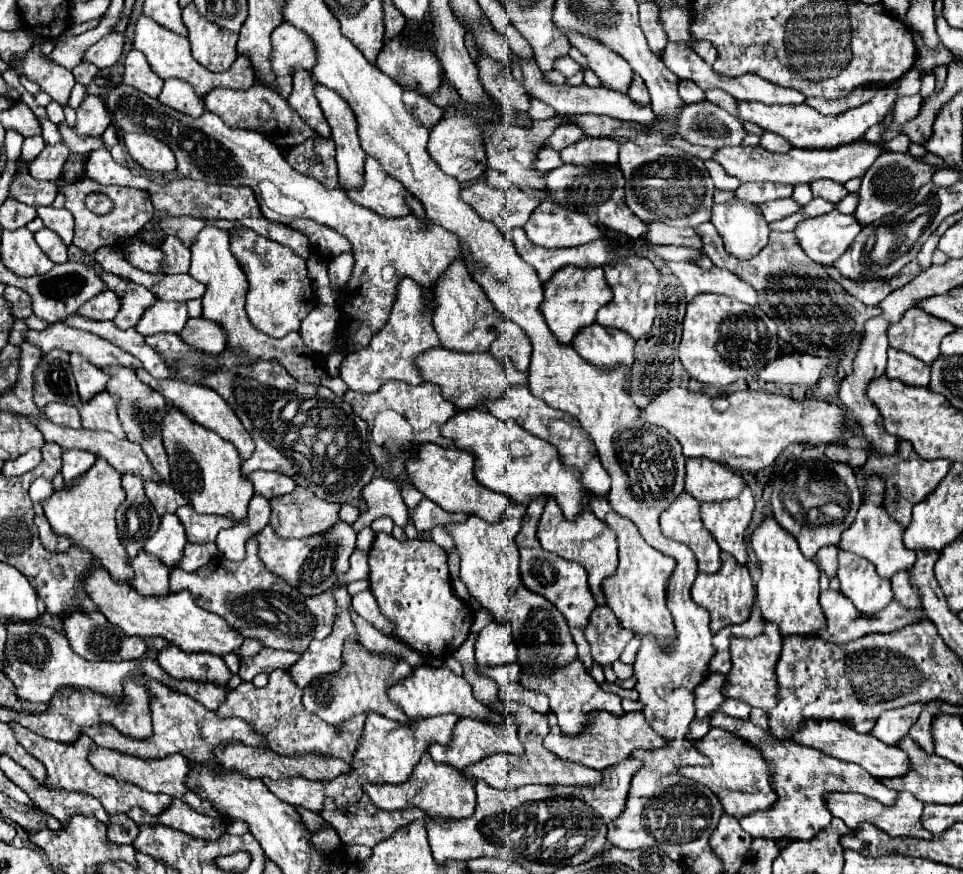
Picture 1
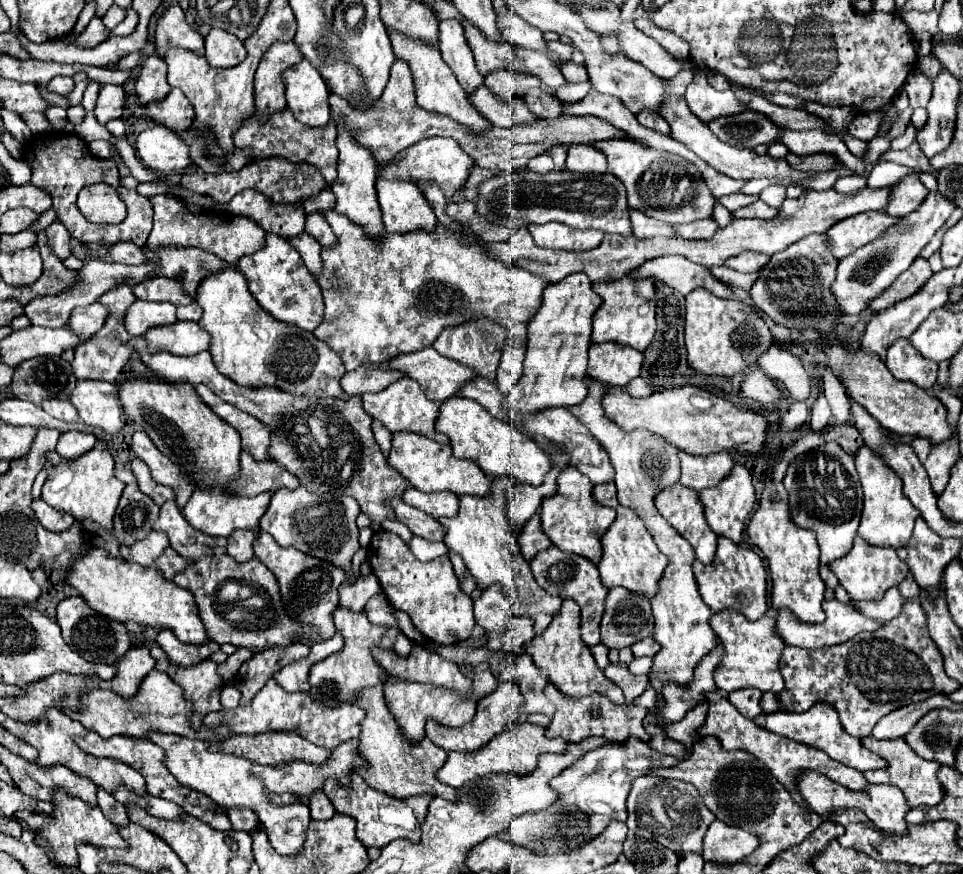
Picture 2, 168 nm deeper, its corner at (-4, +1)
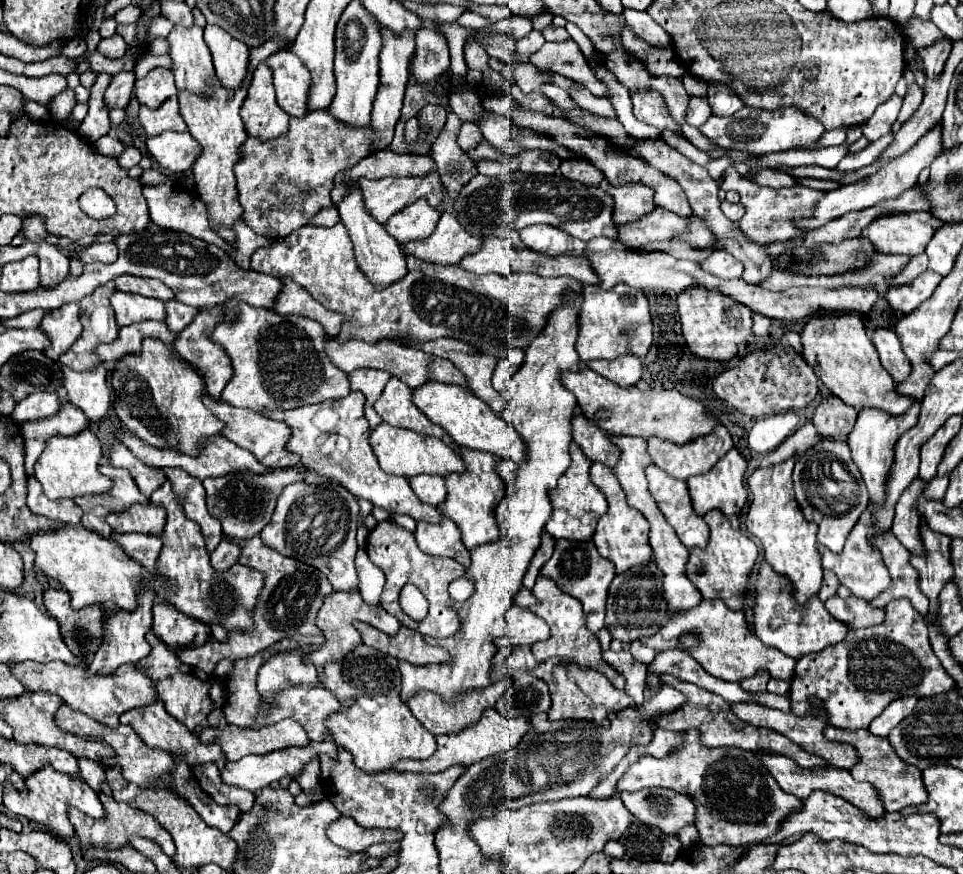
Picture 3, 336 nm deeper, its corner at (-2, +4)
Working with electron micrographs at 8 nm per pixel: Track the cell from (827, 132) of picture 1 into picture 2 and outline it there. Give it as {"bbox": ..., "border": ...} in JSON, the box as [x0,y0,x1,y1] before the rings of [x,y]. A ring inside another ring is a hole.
{"bbox":[686,72,746,122],"border":[[[700,72],[700,76],[694,76],[692,84],[688,86],[686,102],[688,102],[688,108],[702,122],[712,122],[720,116],[732,116],[736,112],[746,110],[746,108],[740,106],[740,102],[736,100],[732,90],[726,90],[726,92],[714,90],[708,84],[706,74],[702,74],[702,72]]]}

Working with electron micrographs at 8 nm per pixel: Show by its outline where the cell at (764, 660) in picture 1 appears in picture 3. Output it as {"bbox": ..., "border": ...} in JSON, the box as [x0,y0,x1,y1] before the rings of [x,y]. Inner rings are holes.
{"bbox":[640,601,794,681],"border":[[[702,601],[698,607],[692,607],[680,615],[670,617],[668,625],[664,625],[654,637],[640,639],[646,647],[652,647],[656,651],[664,649],[676,649],[678,637],[682,633],[698,633],[702,637],[702,643],[690,651],[690,655],[714,677],[724,681],[742,681],[746,677],[754,677],[754,673],[768,671],[772,679],[790,681],[794,675],[794,659],[786,657],[786,653],[778,653],[778,649],[770,649],[768,645],[762,645],[758,637],[754,637],[754,631],[748,627],[746,617],[742,611],[730,611],[722,601]]]}

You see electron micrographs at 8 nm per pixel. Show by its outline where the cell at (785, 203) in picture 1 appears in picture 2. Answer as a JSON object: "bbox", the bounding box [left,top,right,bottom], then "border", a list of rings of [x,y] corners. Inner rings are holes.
{"bbox":[732,200,776,218],"border":[[[762,200],[750,204],[750,206],[744,206],[744,208],[738,208],[732,212],[734,218],[768,218],[768,216],[776,216],[776,208],[768,208],[768,204],[764,204]]]}

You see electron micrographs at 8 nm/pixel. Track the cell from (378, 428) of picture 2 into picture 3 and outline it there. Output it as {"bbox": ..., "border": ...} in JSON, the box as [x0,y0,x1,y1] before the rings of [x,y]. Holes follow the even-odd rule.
{"bbox":[348,369,392,429],"border":[[[358,369],[358,371],[352,371],[348,375],[350,389],[364,393],[364,397],[366,398],[365,417],[372,429],[376,429],[378,423],[382,423],[382,417],[372,409],[372,405],[382,395],[382,391],[384,391],[386,383],[390,381],[390,377],[392,377],[390,373],[386,373],[386,371],[374,371],[374,369]]]}

